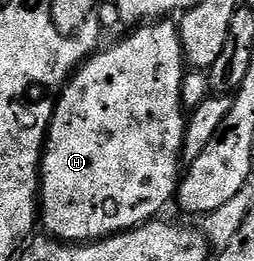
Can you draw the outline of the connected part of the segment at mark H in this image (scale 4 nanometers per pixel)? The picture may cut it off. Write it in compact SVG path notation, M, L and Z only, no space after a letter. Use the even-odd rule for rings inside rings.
M149 20L144 24L138 25L136 28L130 32L126 38L121 38L118 40L114 46L109 46L104 50L104 48L98 49L96 53L85 59L76 70L73 71L73 77L65 83L64 86L60 87L59 95L61 94L61 99L56 99L55 105L53 107L53 119L49 121L49 133L45 135L45 149L41 152L41 185L39 187L39 222L43 227L45 225L44 233L46 235L60 238L63 242L72 242L74 244L88 244L90 242L99 242L102 238L110 238L112 234L122 234L125 230L133 230L137 226L141 226L145 222L152 222L158 217L157 214L161 209L164 208L168 202L172 203L174 201L177 187L183 177L183 151L185 149L185 128L187 125L187 111L184 106L181 105L181 85L185 79L187 73L187 63L185 61L185 53L181 47L181 37L177 31L178 23L173 20Z

